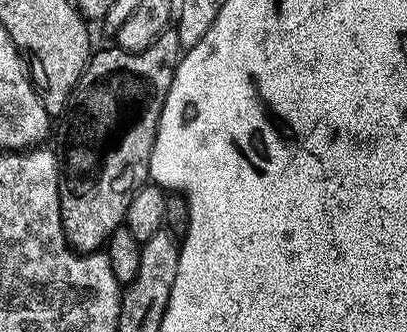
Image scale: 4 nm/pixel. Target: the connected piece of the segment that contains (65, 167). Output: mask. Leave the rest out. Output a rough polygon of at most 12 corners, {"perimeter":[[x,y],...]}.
{"perimeter":[[176,41],[98,49],[59,149],[69,246],[100,254],[150,181]]}

